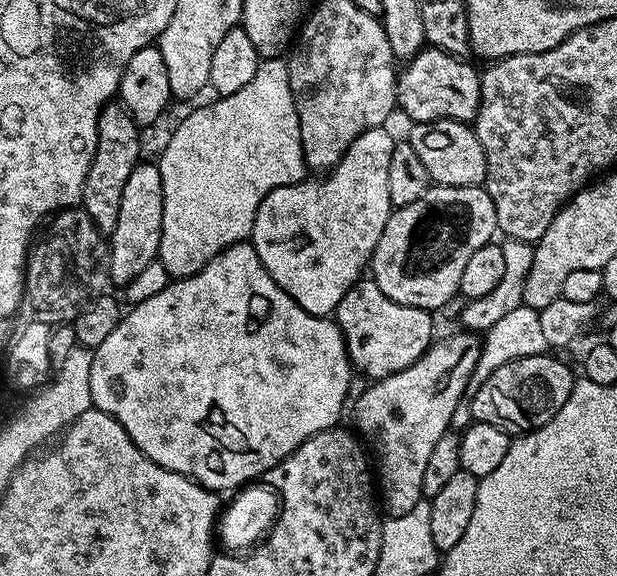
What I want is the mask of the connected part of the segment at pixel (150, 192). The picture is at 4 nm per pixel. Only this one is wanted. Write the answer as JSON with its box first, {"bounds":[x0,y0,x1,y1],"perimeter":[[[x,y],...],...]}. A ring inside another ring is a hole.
{"bounds":[108,161,162,289],"perimeter":[[[141,161],[122,189],[122,205],[118,209],[118,225],[114,225],[108,248],[108,277],[117,288],[122,289],[146,265],[157,262],[162,237],[162,173],[155,162]]]}

